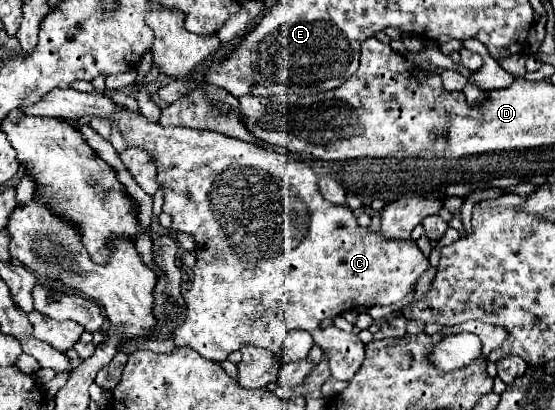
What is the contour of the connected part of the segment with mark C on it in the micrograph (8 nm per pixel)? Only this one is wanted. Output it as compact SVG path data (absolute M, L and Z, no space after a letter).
M53 89L49 91L47 95L43 95L37 103L31 103L31 105L21 105L19 107L21 113L25 115L35 115L35 117L55 117L55 119L63 119L63 121L75 121L75 119L81 119L81 117L93 117L93 115L99 115L99 117L105 117L109 119L111 123L117 123L125 141L129 145L135 145L135 147L141 147L141 149L147 149L155 155L155 163L157 163L157 181L161 187L165 187L165 201L163 201L163 213L171 215L173 219L173 225L171 229L173 231L179 231L179 233L191 233L197 247L195 249L195 255L197 255L197 265L193 269L195 277L193 277L193 287L185 293L185 303L187 303L187 319L181 327L175 329L175 343L177 345L185 345L185 347L191 347L195 349L197 353L201 353L203 357L207 359L213 359L213 361L225 361L229 357L229 353L233 351L239 351L241 345L245 343L251 343L251 345L259 345L259 347L265 347L269 351L275 353L275 357L279 359L279 349L283 347L283 341L287 337L287 333L291 329L305 329L309 331L313 337L314 343L319 343L321 349L329 355L329 367L331 367L331 377L333 379L341 379L341 381L349 381L355 371L361 367L363 359L365 359L365 344L359 339L357 334L353 332L347 333L340 330L336 326L332 325L327 328L320 326L323 319L333 319L337 315L343 315L347 311L353 311L357 307L373 307L373 305L393 305L397 301L401 301L405 295L409 295L415 285L417 285L417 279L429 269L429 259L421 253L421 249L415 245L415 241L407 239L407 241L383 241L379 239L377 233L371 233L371 231L363 231L363 227L357 225L357 219L353 217L351 209L347 205L333 205L329 201L323 199L323 195L319 193L319 187L317 187L317 173L311 169L309 163L301 161L301 159L295 159L293 155L287 155L287 153L277 153L277 151L271 151L271 149L265 149L261 145L253 145L253 143L245 143L245 141L239 141L239 139L231 139L231 137L225 137L221 133L213 133L213 131L199 131L199 129L185 129L185 127L161 127L161 125L155 125L155 123L149 123L143 115L137 115L137 113L131 113L129 109L127 111L119 111L117 105L105 97L105 95L97 95L97 93L79 93L75 89Z

